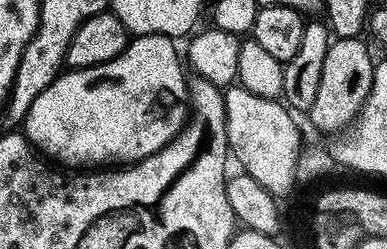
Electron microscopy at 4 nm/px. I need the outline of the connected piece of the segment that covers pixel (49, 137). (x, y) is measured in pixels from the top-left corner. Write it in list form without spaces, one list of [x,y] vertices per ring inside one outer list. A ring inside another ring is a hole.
[[[165,35],[132,36],[117,59],[60,72],[53,83],[33,99],[33,107],[29,107],[21,122],[23,136],[44,158],[63,167],[103,167],[106,161],[134,163],[161,151],[183,130],[189,116],[189,77],[183,74],[184,62],[175,45],[176,42]]]

